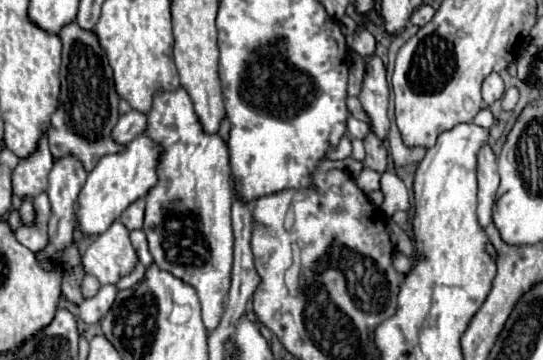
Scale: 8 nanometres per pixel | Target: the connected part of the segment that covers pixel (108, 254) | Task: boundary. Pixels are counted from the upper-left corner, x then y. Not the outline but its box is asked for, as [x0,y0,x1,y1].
[83,220,137,284]

